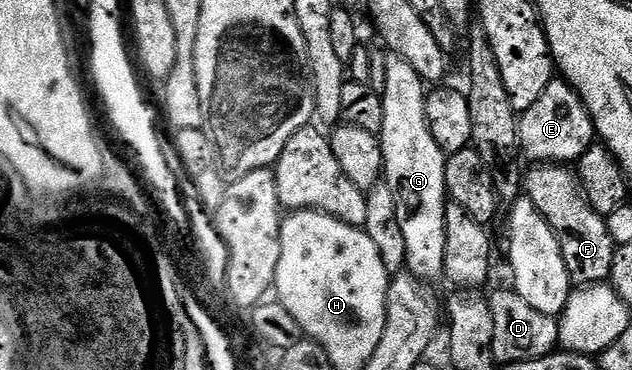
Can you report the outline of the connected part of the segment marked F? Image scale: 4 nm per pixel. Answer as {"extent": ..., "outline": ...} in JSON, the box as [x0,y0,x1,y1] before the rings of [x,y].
{"extent":[523,163,614,286],"outline":[[[537,163],[523,173],[523,193],[535,203],[539,215],[559,239],[559,251],[567,265],[567,275],[574,286],[599,285],[608,282],[613,262],[614,243],[607,231],[605,218],[585,201],[576,176],[561,163]]]}

